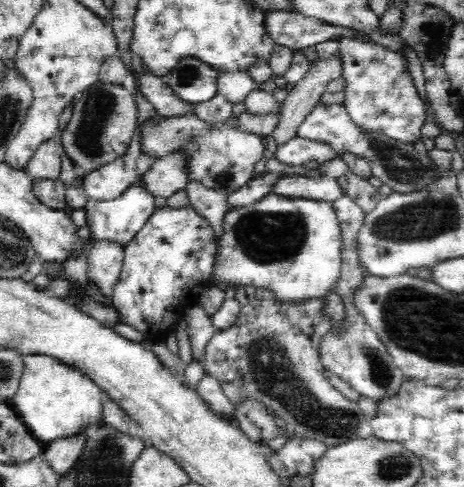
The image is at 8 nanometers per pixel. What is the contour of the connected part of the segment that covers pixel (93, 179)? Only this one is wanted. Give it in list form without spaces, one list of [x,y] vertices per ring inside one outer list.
[[[138,126],[138,129],[132,136],[131,146],[129,146],[129,150],[127,150],[127,154],[123,158],[117,158],[111,164],[101,166],[101,168],[83,176],[84,191],[89,199],[93,199],[95,202],[112,201],[113,199],[119,198],[123,192],[138,180],[139,177],[135,172],[136,161],[142,154],[140,148],[141,137],[139,135],[140,130]]]

